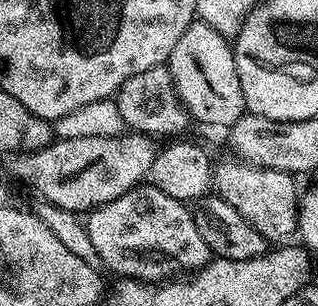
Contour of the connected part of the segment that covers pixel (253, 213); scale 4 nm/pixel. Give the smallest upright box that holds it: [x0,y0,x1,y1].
[212,159,297,241]

